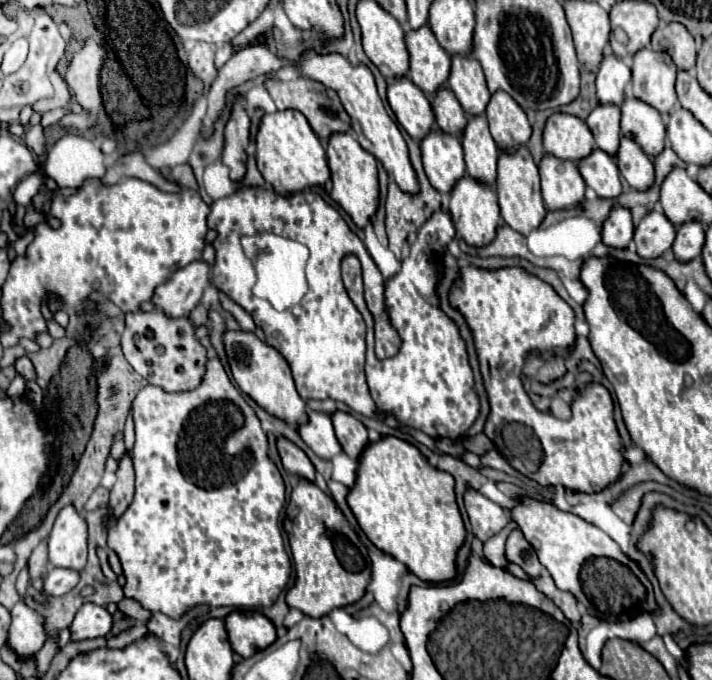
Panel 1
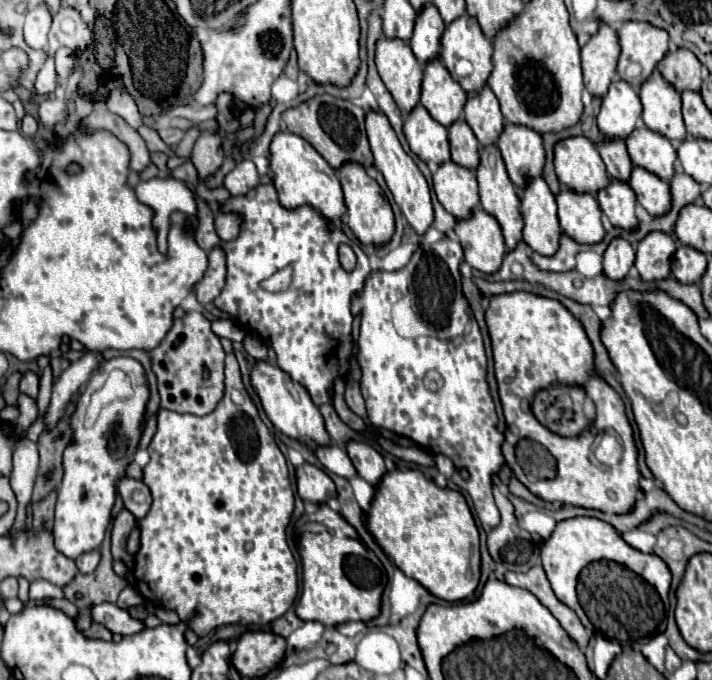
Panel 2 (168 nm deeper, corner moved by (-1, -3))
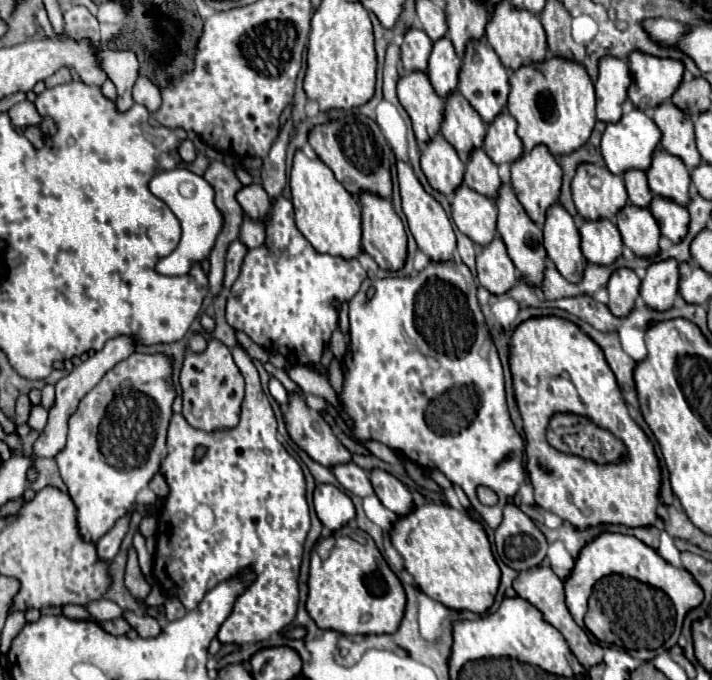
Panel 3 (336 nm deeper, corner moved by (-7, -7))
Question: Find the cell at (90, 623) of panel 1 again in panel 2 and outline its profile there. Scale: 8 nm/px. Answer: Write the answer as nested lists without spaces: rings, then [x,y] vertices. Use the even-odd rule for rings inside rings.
[[[94,604],[90,608],[90,616],[92,616],[92,622],[100,622],[102,626],[106,626],[112,634],[136,634],[144,628],[142,622],[134,620],[126,610],[118,608],[116,604]]]

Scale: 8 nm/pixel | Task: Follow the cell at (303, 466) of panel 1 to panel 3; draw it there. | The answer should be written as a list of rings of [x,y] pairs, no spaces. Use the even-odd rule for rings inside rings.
[[[318,484],[314,490],[314,508],[320,522],[336,532],[356,518],[356,510],[352,500],[332,484]]]

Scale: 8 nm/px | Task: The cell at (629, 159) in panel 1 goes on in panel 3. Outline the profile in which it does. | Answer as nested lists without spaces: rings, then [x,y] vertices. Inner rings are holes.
[[[656,196],[652,200],[650,212],[656,218],[656,222],[660,224],[662,236],[666,236],[672,244],[680,244],[684,240],[688,232],[688,224],[690,224],[690,216],[684,206]]]

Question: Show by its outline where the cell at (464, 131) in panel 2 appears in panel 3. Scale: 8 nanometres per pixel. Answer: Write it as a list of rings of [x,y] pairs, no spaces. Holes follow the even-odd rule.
[[[474,150],[470,160],[466,162],[466,174],[464,174],[464,184],[486,196],[486,198],[496,198],[498,190],[502,186],[502,180],[498,176],[498,166],[486,156],[484,150]]]

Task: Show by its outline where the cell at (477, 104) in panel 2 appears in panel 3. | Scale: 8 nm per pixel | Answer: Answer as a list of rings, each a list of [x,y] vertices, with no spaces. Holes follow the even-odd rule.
[[[502,112],[486,132],[486,142],[484,142],[484,152],[492,158],[494,164],[512,164],[518,158],[522,158],[522,140],[516,134],[514,118],[510,118],[508,112]]]

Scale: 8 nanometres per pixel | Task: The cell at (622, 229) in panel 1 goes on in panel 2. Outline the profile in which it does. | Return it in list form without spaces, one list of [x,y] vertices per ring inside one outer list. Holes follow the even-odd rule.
[[[612,238],[604,252],[604,274],[612,280],[622,280],[634,264],[634,250],[626,238]]]

